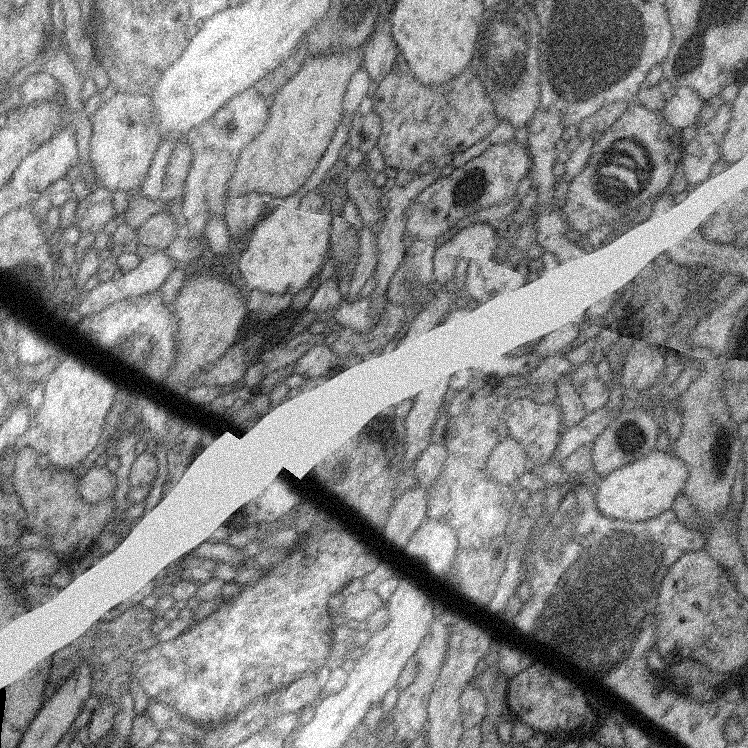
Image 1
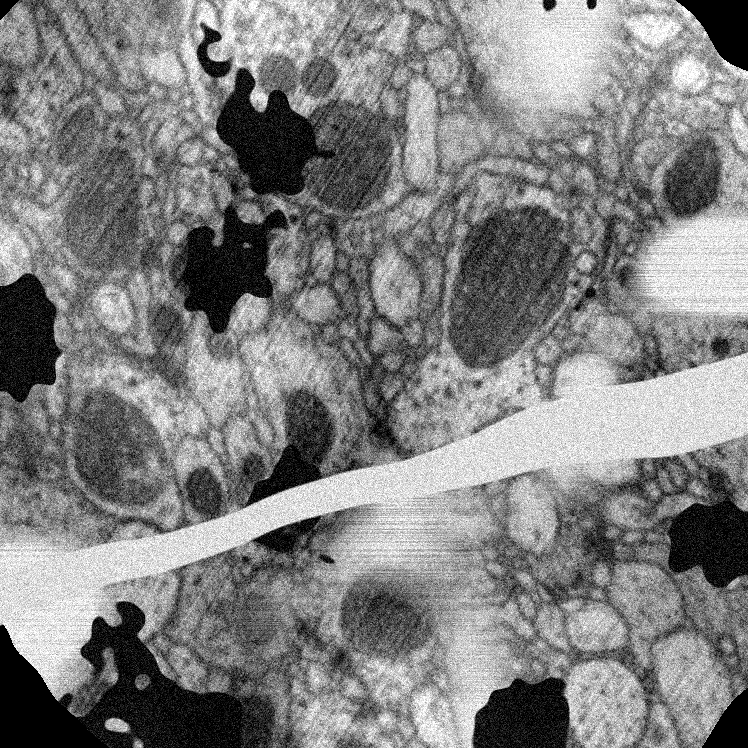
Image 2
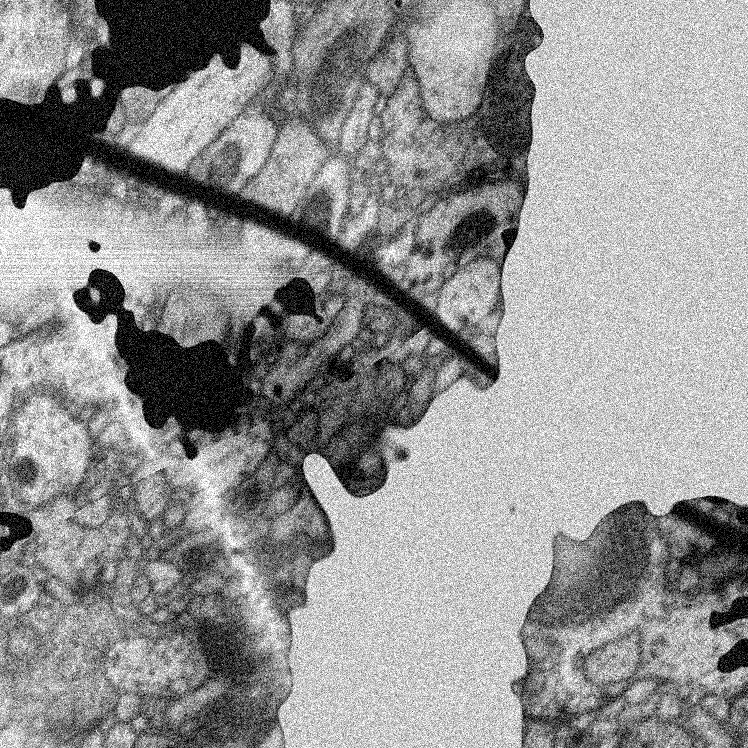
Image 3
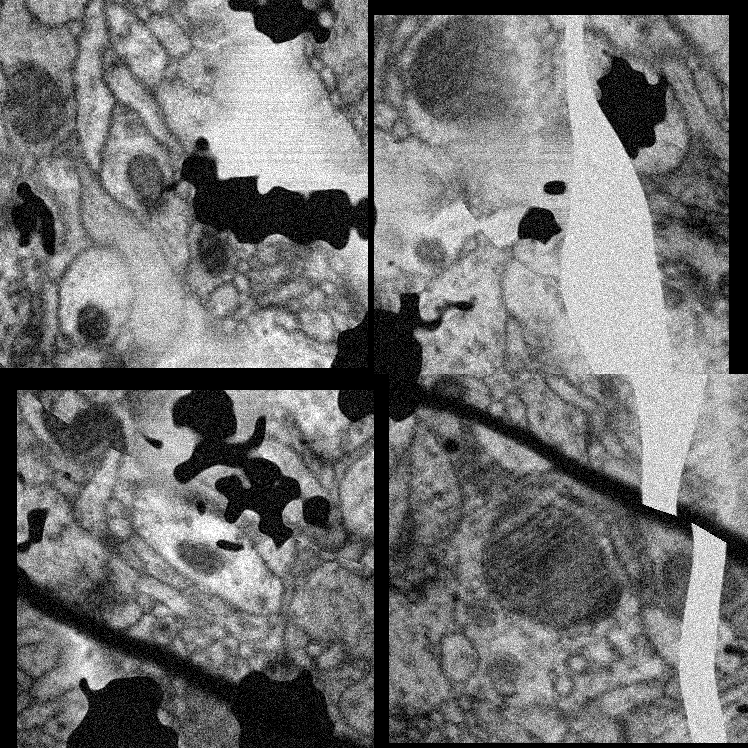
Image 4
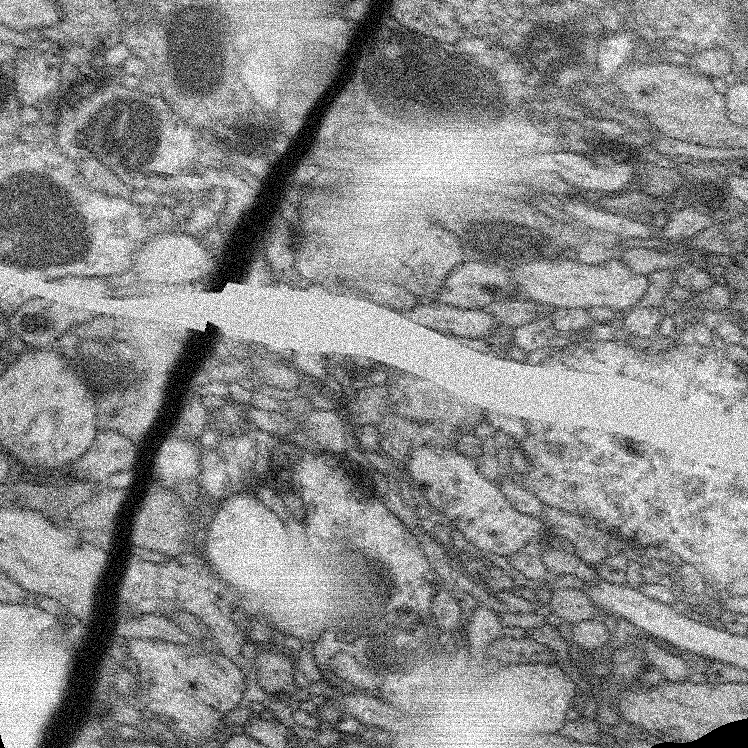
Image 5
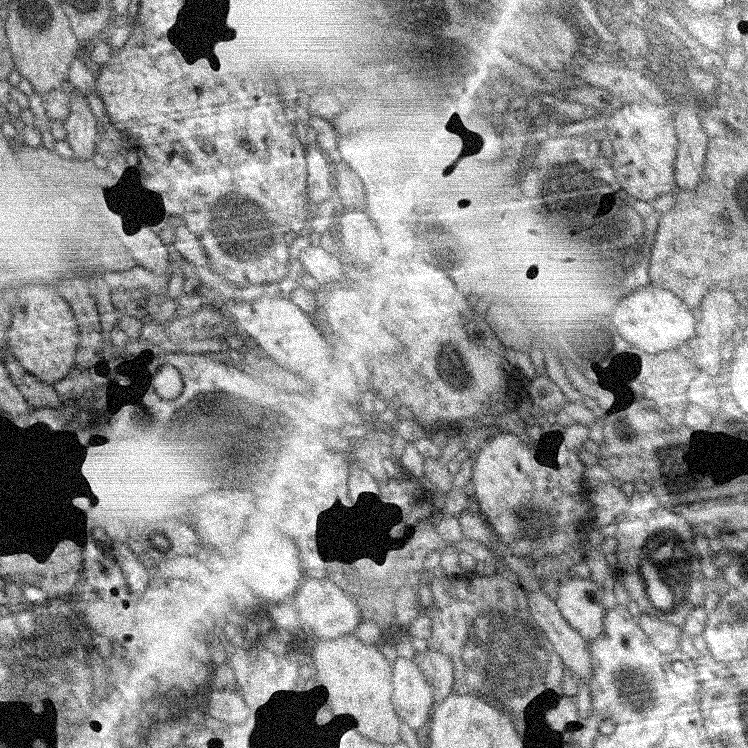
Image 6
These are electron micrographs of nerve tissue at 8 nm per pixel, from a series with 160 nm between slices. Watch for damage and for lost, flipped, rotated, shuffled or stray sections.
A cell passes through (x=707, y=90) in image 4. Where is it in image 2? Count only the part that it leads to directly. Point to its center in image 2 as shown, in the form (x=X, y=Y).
(x=548, y=623)

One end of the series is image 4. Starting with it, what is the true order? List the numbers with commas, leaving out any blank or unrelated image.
4, 3, 1, 5, 6, 2

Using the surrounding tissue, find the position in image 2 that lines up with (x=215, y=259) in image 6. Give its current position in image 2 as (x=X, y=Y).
(x=385, y=152)

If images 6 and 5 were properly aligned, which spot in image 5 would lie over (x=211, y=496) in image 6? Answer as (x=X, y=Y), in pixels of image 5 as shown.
(x=306, y=620)

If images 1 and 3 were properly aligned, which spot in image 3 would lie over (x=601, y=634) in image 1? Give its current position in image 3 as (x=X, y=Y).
(x=606, y=556)

